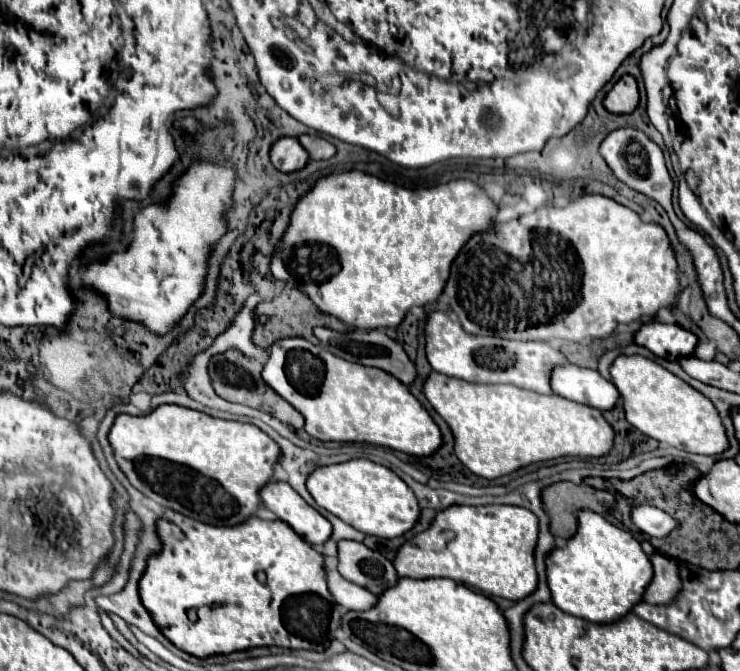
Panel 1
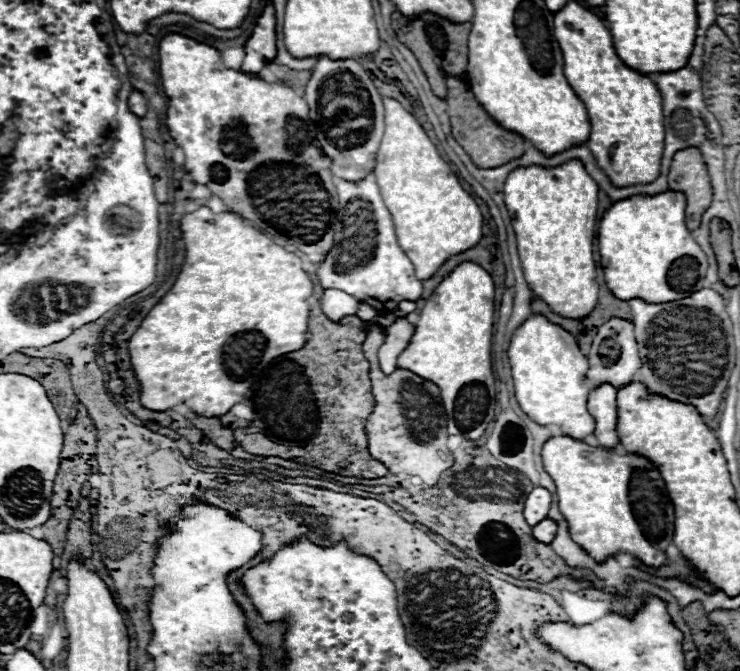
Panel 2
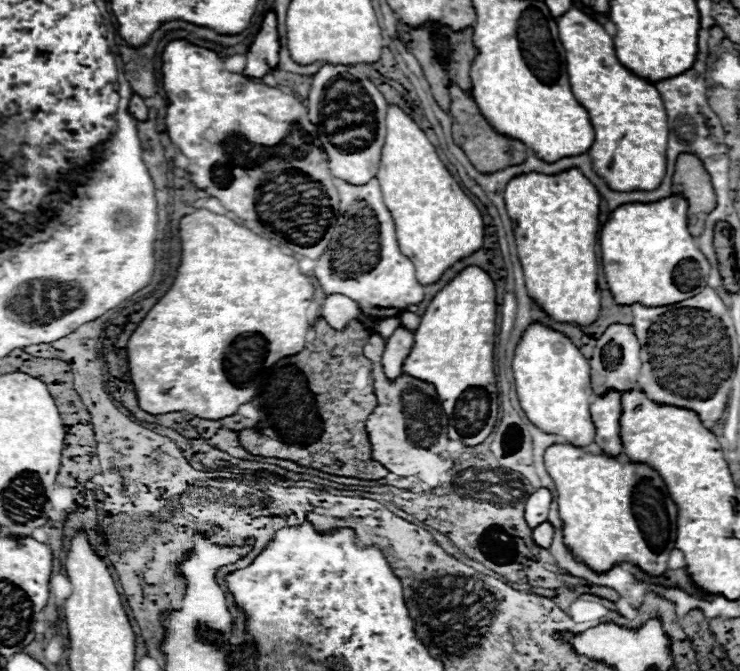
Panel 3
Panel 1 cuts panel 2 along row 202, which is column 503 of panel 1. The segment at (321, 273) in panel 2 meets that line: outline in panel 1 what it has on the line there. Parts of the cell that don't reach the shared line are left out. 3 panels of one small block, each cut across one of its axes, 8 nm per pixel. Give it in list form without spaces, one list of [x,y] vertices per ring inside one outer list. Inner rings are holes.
[[[432,312],[428,318],[426,356],[434,372],[476,384],[514,384],[538,394],[554,394],[550,374],[556,366],[568,364],[566,356],[546,342],[516,342],[466,334],[460,322],[444,312]]]

